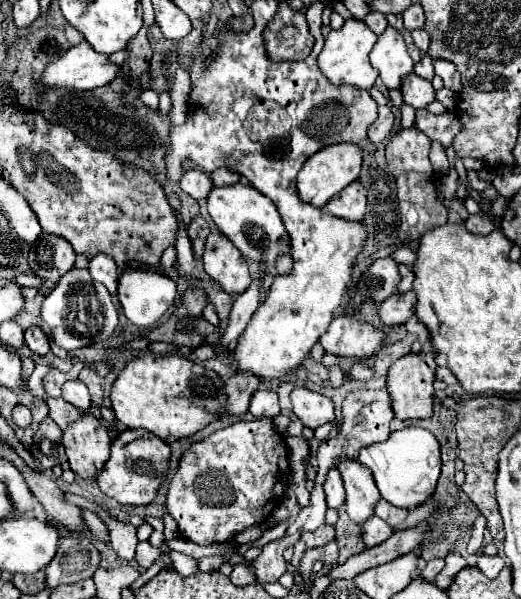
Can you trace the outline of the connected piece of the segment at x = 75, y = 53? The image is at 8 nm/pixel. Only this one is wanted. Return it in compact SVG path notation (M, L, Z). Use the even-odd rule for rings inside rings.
M88 41L72 45L60 59L50 63L42 73L44 87L96 89L108 85L118 75L118 67L106 55L96 53Z

